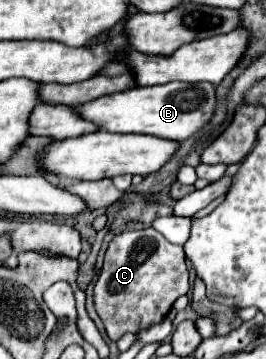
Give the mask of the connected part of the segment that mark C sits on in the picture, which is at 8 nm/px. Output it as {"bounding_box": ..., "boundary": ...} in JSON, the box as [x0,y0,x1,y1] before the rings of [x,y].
{"bounding_box":[95,227,189,341],"boundary":[[[149,227],[149,229],[141,229],[141,231],[125,231],[125,233],[115,235],[115,237],[111,239],[109,247],[107,247],[103,267],[101,267],[99,279],[97,279],[97,283],[95,283],[95,309],[97,309],[97,315],[101,317],[101,321],[103,321],[103,325],[105,325],[105,331],[107,331],[107,335],[109,335],[109,339],[111,339],[111,341],[117,341],[117,339],[121,339],[125,333],[139,333],[141,329],[147,329],[147,327],[151,327],[151,325],[155,325],[155,323],[161,323],[161,321],[165,319],[165,315],[169,313],[169,309],[173,307],[173,303],[175,303],[181,295],[187,295],[187,291],[189,291],[189,271],[187,271],[187,265],[185,265],[185,253],[179,249],[179,245],[169,243],[159,231],[155,231],[155,229],[151,229],[151,227]]]}

